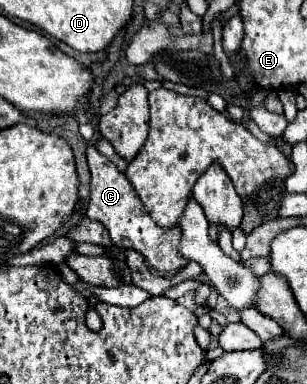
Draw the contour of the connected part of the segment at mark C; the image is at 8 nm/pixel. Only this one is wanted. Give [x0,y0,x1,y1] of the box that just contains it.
[86,147,188,273]

